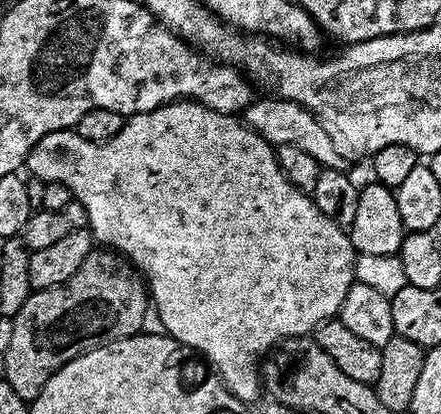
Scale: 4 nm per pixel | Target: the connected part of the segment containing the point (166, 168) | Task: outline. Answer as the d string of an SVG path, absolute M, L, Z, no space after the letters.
M176 100L172 104L161 104L156 110L148 110L147 112L138 112L136 115L129 117L123 123L120 134L116 134L112 138L108 138L103 144L96 142L88 142L88 138L80 138L80 134L76 130L63 130L53 132L44 138L40 138L40 142L36 146L32 146L32 150L28 154L24 165L25 171L30 176L35 176L46 183L60 182L64 186L68 186L71 197L80 202L80 206L84 206L84 214L86 215L86 223L90 233L94 235L95 241L99 245L105 246L107 249L113 250L126 257L139 272L142 273L147 285L149 295L152 297L152 308L158 311L158 320L163 324L165 335L171 336L173 340L179 340L184 346L188 346L194 352L197 352L211 368L217 372L218 377L223 384L229 388L230 393L239 398L247 398L254 391L260 388L260 358L265 357L275 346L284 340L290 340L294 336L310 336L314 329L326 320L335 319L340 310L340 306L344 302L344 294L348 294L348 290L355 284L354 279L354 257L356 255L354 247L350 245L350 238L347 229L341 228L336 222L332 222L332 218L324 218L324 214L320 214L318 207L314 205L313 199L307 193L301 192L294 183L283 174L281 166L278 164L278 154L275 145L268 143L264 138L260 138L260 134L256 134L247 126L238 116L229 116L228 114L220 114L216 110L212 110L203 104L197 104L195 100Z

